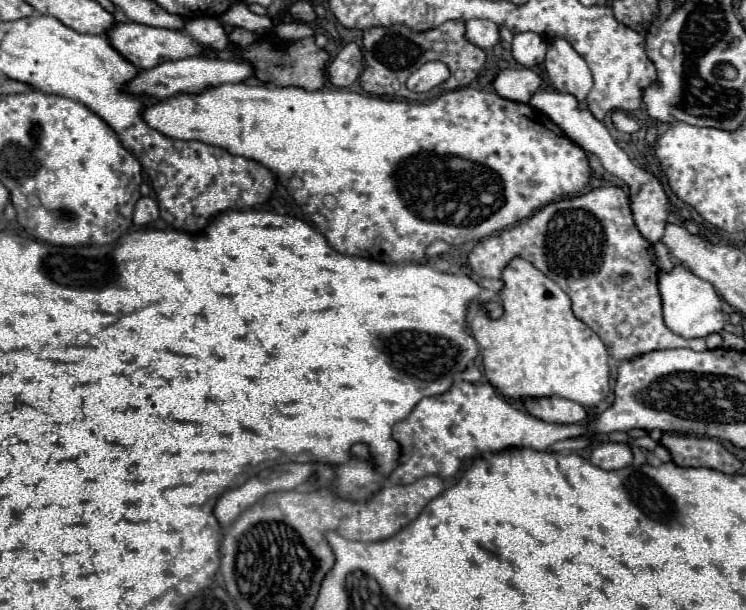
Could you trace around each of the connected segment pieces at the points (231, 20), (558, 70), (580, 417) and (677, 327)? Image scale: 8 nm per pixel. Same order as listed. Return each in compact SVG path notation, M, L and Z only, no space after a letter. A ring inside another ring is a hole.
M245 3L233 5L225 15L221 15L221 21L227 25L233 25L233 27L243 27L255 35L269 33L273 27L273 21L269 17L259 17L259 15L251 13Z
M563 37L549 41L545 69L557 91L577 95L577 99L585 99L593 87L593 77L585 59Z
M543 397L543 399L525 399L523 401L527 411L537 417L543 419L547 423L557 423L557 425L575 425L575 423L583 423L587 419L591 419L591 415L585 411L583 405L569 401L569 399L561 399L561 397Z
M677 265L673 271L659 277L659 293L663 301L663 321L675 335L693 339L719 333L723 337L723 347L725 347L725 329L723 329L725 315L721 309L721 297L717 295L711 283L699 279L683 265Z

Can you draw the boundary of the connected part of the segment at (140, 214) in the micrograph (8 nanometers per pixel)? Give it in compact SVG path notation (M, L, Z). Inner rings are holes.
M141 197L137 201L137 207L135 207L135 213L133 213L133 223L135 225L147 225L151 221L155 221L159 217L159 207L155 203L155 199L151 197Z

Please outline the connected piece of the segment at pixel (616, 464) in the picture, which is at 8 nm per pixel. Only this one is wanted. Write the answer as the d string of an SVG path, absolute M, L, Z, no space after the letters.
M601 443L591 453L591 463L605 471L617 471L631 465L633 453L623 443Z

